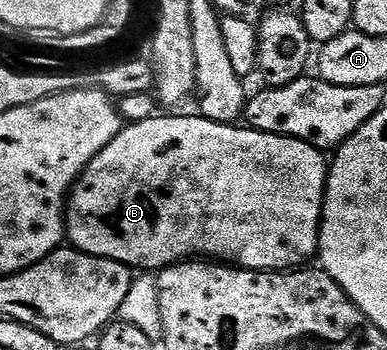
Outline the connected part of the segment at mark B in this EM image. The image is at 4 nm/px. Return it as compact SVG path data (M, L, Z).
M157 116L150 120L133 122L121 128L118 136L114 136L114 140L110 140L110 144L106 144L106 148L102 148L102 152L98 152L98 156L94 156L94 160L90 160L88 167L80 173L72 193L68 195L66 238L75 249L84 254L118 260L133 268L141 266L139 269L144 272L159 272L166 266L175 266L177 262L185 260L196 260L201 256L208 260L219 260L224 264L235 264L246 270L283 272L289 268L300 268L307 263L304 261L311 254L313 257L317 253L320 245L320 217L324 207L324 189L329 165L329 159L321 151L302 140L277 134L263 134L260 130L245 128L240 124L215 122L199 116L193 118Z

